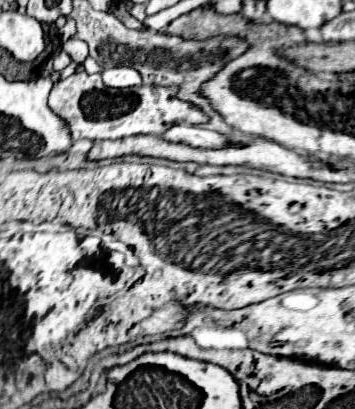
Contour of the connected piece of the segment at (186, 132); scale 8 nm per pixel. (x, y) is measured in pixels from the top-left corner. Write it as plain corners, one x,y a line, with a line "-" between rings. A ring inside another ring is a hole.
187,124
173,126
169,132
163,134
163,138
171,142
183,142
195,148
223,148
223,146
233,144
233,138
221,136
217,132
211,132
199,126
187,126

